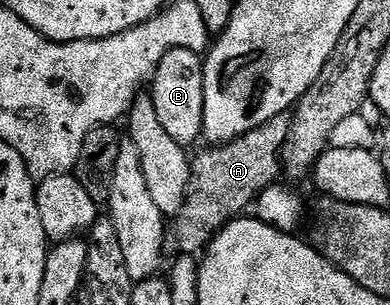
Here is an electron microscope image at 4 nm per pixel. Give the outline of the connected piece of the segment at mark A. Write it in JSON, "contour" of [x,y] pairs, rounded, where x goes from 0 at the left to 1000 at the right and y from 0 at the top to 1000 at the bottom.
{"contour":[[[715,380],[672,413],[638,426],[603,466],[528,485],[508,521],[485,534],[487,597],[477,607],[477,656],[456,698],[444,705],[431,764],[421,780],[428,823],[456,833],[505,836],[538,803],[562,754],[582,728],[613,711],[631,672],[649,666],[685,610],[705,600],[723,557],[723,475],[733,469],[733,430],[744,420],[744,387]]]}

